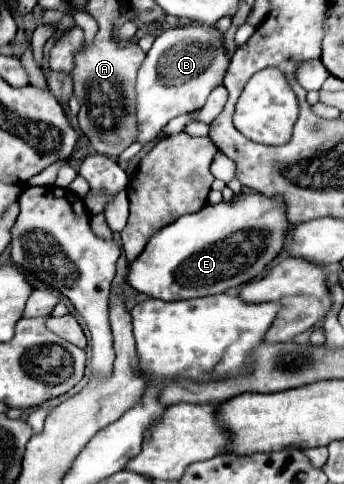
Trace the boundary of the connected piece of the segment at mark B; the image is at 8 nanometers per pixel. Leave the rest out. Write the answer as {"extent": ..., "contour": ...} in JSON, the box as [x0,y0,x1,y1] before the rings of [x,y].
{"extent":[136,23,230,143],"contour":[[[190,23],[174,25],[162,31],[152,49],[146,53],[138,69],[136,95],[138,95],[138,139],[140,143],[156,141],[160,129],[174,117],[200,109],[208,95],[224,81],[230,59],[224,47],[224,35],[216,25]]]}

